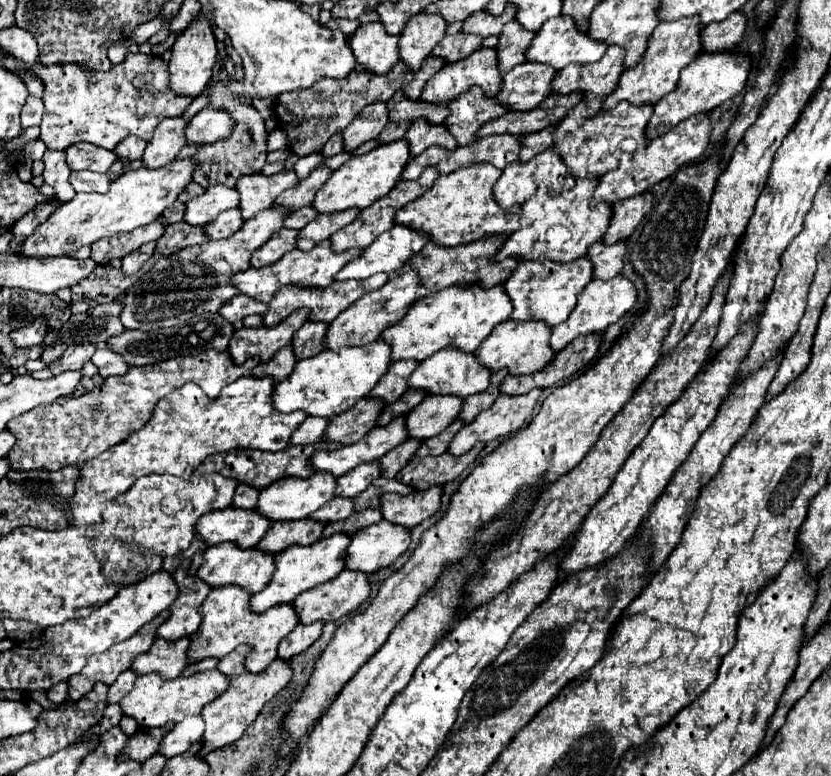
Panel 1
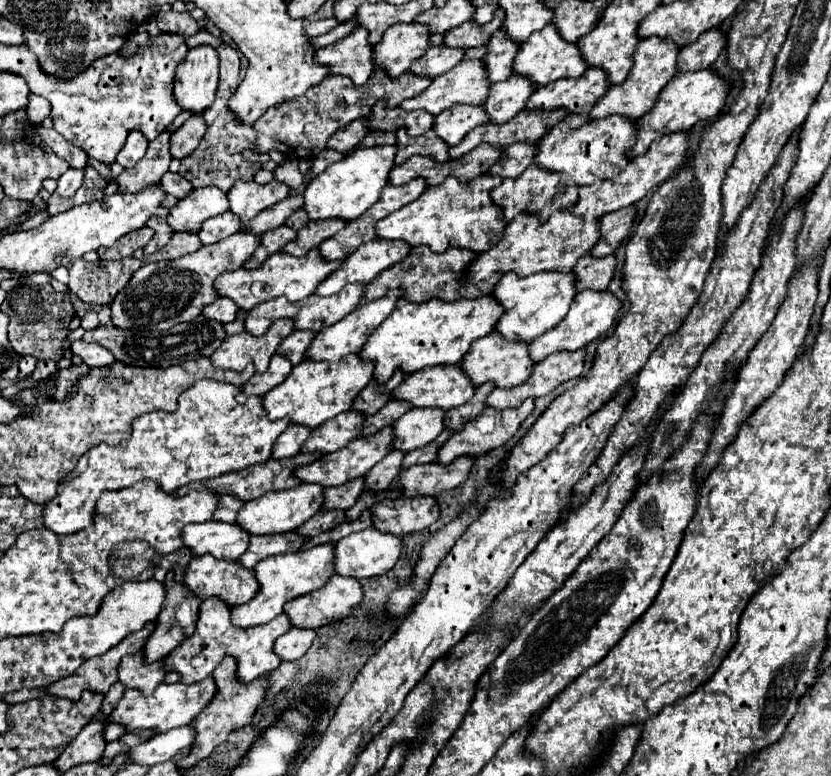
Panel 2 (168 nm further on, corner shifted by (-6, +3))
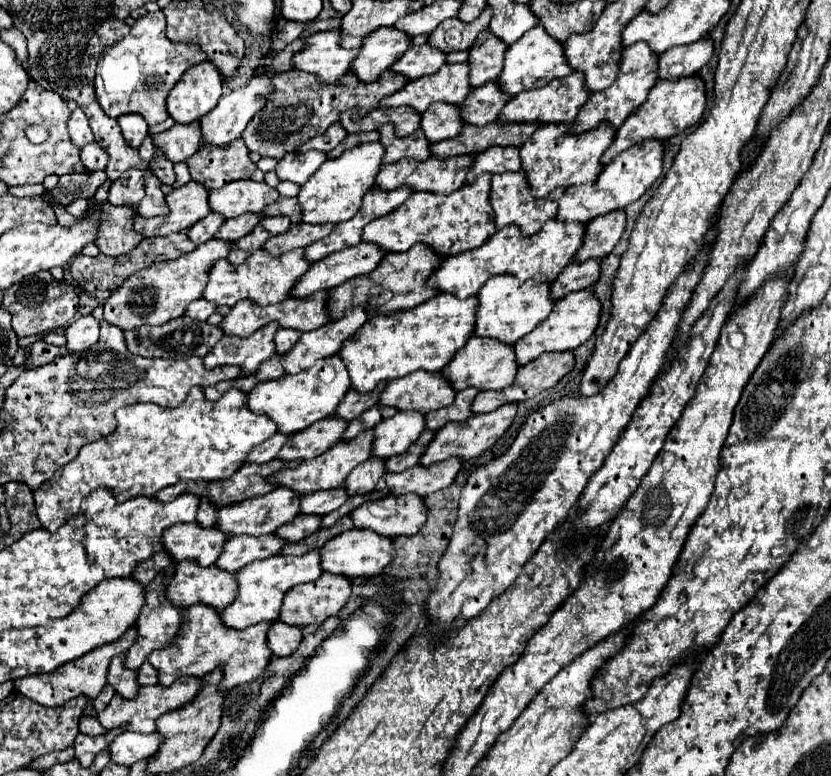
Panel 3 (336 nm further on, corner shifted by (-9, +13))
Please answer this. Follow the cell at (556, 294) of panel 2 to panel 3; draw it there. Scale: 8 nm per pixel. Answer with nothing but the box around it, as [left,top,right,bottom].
[476,274,554,344]

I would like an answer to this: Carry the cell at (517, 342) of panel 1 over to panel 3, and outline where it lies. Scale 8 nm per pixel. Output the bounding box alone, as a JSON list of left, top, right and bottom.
[442,336,518,390]

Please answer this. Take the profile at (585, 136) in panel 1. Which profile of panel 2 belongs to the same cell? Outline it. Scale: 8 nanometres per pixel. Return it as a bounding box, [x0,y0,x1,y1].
[535,116,635,186]

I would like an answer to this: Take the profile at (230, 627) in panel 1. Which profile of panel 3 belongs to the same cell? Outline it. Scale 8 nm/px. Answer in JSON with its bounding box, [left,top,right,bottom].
[150,604,272,692]

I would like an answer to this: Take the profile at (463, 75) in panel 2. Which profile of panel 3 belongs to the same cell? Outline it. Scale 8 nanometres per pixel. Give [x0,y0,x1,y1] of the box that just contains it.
[380,62,472,112]

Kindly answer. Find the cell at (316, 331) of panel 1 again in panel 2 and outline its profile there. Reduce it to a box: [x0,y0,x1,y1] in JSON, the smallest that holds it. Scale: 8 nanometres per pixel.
[277,330,315,366]

